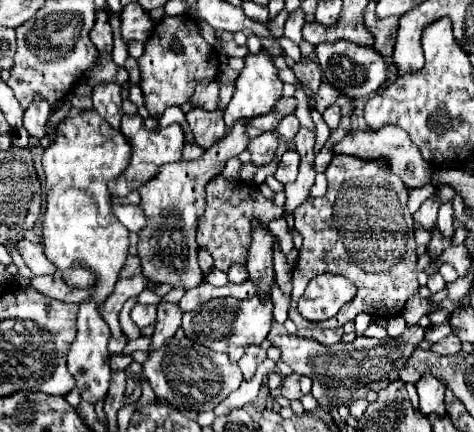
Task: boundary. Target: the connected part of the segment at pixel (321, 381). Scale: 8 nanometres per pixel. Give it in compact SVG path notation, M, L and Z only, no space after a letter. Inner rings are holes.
M273 320L267 340L281 350L281 360L285 364L289 364L293 368L293 372L311 378L311 382L313 382L311 394L321 406L331 406L331 404L349 406L353 400L365 398L369 390L379 392L379 390L387 388L387 384L395 382L397 376L399 376L399 370L407 364L409 356L413 354L415 346L423 340L423 336L425 336L425 328L411 326L399 338L403 344L391 344L391 340L387 344L381 344L381 340L379 340L377 346L359 348L359 350L353 348L353 344L341 344L339 342L339 344L333 344L333 346L323 346L315 340L309 340L309 356L301 358L297 352L303 350L305 340L295 338L293 334L289 334L285 330L283 324ZM297 346L301 346L301 348L297 348Z

